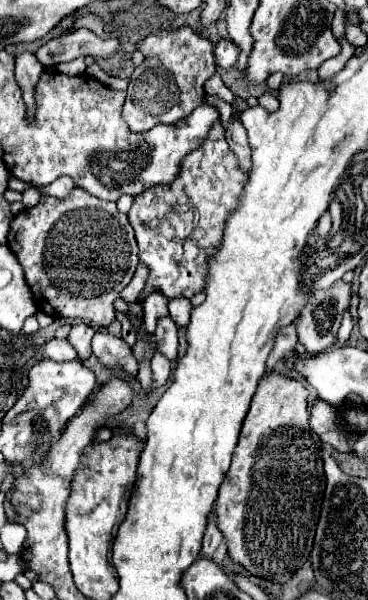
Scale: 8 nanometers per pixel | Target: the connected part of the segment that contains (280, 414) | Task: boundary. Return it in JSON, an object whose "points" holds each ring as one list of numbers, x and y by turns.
{"points":[[268,374,260,380,252,398,250,410,244,418,238,446,220,496,216,500,218,528,226,540,232,562,246,568,252,576,284,584,310,558,314,530,320,516,324,496,324,464,322,442,308,424,308,390,302,382,290,380,282,374]]}

